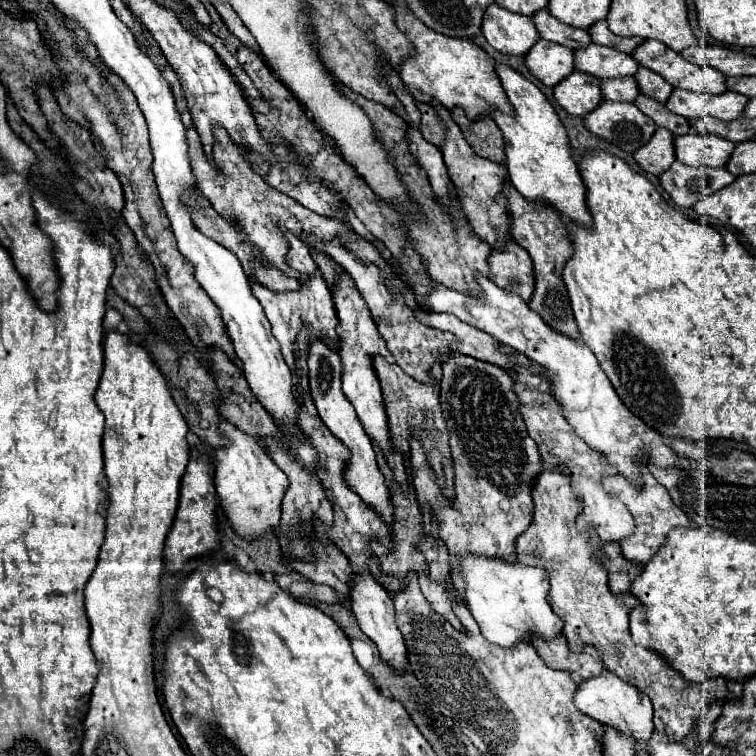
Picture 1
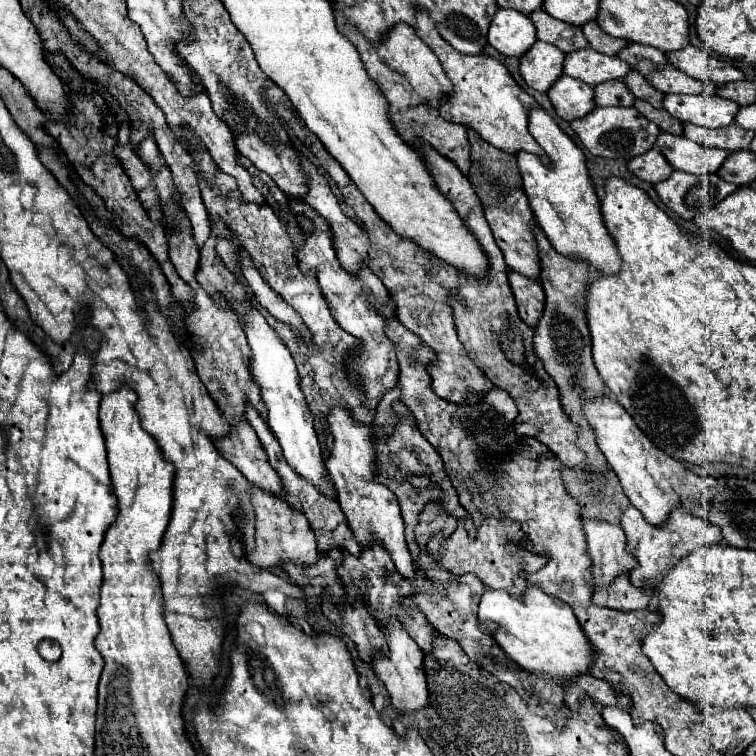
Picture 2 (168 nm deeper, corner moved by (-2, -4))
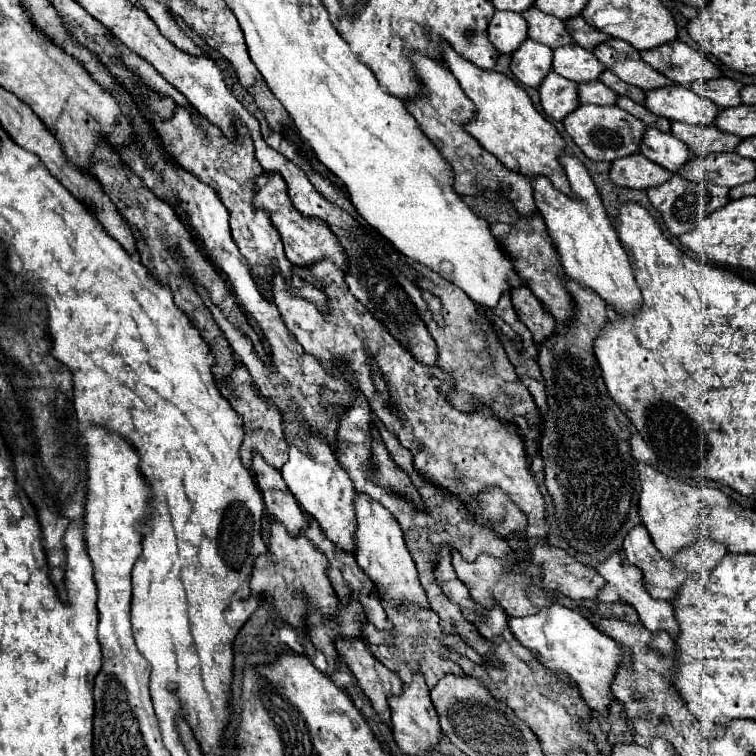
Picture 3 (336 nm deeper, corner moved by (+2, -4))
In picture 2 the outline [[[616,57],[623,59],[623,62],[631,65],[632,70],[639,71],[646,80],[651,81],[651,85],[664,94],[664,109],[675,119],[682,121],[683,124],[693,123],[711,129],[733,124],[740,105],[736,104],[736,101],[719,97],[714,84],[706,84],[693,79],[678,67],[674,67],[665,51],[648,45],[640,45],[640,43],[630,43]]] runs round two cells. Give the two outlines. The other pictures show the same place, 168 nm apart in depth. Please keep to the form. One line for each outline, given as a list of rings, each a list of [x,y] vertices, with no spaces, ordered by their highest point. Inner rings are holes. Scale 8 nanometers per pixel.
[[[630,43],[616,55],[631,65],[632,70],[642,73],[651,85],[664,95],[708,95],[717,96],[716,86],[689,77],[687,73],[674,67],[668,53],[656,47]]]
[[[664,95],[664,109],[683,124],[693,123],[711,129],[732,125],[740,105],[727,98],[708,95]]]

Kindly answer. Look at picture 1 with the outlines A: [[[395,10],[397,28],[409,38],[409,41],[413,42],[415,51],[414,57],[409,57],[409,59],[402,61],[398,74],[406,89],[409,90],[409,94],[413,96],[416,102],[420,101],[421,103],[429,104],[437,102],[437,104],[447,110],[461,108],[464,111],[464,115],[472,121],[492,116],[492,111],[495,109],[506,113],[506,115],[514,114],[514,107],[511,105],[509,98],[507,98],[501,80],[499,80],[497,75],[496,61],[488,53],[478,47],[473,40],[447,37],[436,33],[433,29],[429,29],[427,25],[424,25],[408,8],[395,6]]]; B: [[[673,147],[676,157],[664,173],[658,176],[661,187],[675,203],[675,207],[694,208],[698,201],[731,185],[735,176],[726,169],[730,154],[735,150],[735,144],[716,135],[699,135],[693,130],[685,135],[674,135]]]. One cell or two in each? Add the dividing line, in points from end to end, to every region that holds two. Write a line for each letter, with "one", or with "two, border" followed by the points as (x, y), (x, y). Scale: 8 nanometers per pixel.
A: one
B: two, border (676, 160), (690, 166), (725, 168)

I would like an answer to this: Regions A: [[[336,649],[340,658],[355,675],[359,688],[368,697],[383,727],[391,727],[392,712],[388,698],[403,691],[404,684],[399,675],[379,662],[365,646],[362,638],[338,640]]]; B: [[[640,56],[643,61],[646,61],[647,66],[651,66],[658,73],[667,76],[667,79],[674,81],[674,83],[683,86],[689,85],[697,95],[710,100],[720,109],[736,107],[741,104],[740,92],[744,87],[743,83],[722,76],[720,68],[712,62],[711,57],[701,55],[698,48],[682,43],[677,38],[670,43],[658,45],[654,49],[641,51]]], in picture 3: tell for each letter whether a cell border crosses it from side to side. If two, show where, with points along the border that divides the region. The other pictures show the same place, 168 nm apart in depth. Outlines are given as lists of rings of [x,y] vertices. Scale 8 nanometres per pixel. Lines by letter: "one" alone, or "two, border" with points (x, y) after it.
A: one
B: two, border (721, 76), (698, 79), (689, 85)

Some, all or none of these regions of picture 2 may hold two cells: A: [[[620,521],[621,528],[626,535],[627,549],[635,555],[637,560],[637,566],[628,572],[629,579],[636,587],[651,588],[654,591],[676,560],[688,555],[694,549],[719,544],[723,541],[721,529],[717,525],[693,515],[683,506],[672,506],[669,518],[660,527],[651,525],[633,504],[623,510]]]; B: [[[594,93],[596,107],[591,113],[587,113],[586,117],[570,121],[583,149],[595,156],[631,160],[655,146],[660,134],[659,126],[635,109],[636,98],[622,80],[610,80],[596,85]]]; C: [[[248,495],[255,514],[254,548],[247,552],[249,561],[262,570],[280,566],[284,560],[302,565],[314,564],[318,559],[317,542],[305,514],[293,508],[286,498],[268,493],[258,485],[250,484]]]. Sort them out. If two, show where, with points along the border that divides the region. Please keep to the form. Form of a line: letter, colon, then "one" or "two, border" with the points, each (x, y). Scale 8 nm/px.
A: one
B: two, border (596, 106), (615, 105), (633, 106)
C: one

